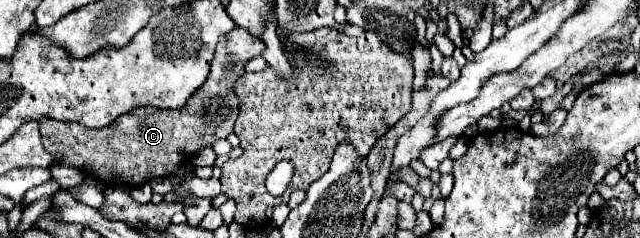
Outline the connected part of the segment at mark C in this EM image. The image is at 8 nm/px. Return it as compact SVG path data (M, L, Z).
M233 28L229 34L219 38L205 84L193 92L183 108L135 108L105 128L87 128L77 122L41 118L39 124L43 146L49 150L49 154L53 154L57 164L85 170L107 188L135 188L151 182L153 178L169 176L177 166L187 164L197 150L211 146L215 140L227 138L233 132L233 124L239 114L239 100L233 92L233 86L241 74L245 74L245 64L251 58L261 56L263 50L265 44L257 36L247 30Z

